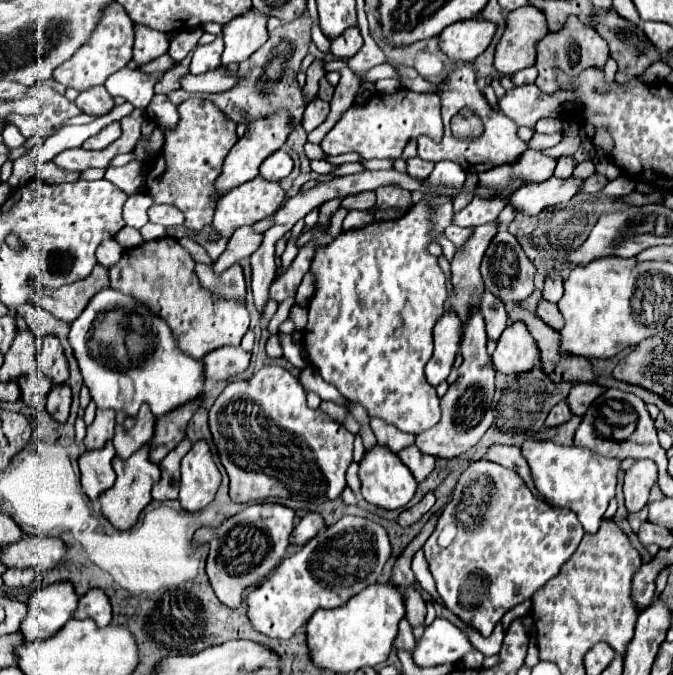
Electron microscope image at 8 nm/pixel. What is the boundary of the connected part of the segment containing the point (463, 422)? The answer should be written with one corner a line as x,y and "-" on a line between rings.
476,311
466,323
462,345
460,345
460,355
462,355
462,365
458,367
458,379
446,395
440,399
440,409
442,417
440,421
424,433
416,435
414,445
432,457
442,457
442,459
452,459
462,453
466,453
470,447
474,447
480,437
486,433
486,429
494,421
494,369
492,369
492,359
486,353
486,329
484,329
484,319
482,313

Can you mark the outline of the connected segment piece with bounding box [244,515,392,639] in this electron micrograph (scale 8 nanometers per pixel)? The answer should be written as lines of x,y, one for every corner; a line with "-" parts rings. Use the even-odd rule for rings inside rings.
352,515
342,517
336,525
308,541
300,551
284,557
256,589
246,593
244,601
250,625
266,637
290,639
306,625
316,609
336,609
376,583
390,551
390,539
378,523

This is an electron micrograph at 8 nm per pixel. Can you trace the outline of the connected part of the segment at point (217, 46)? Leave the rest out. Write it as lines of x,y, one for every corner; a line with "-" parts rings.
218,37
214,43
198,45
198,47
194,49
194,55
192,55
190,73
192,73
192,75
200,75
200,73
206,73
206,71
210,71
210,69
220,67
220,55
222,55
222,51
224,51
222,37

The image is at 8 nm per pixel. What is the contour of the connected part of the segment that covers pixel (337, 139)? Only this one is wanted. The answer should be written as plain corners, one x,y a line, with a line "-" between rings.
400,89
394,95
378,93
370,97
370,101
366,101
364,105
352,105
322,139
320,147
326,155
342,155
354,151
364,159
400,159
408,139
418,135
440,139
440,133
442,119
438,95

